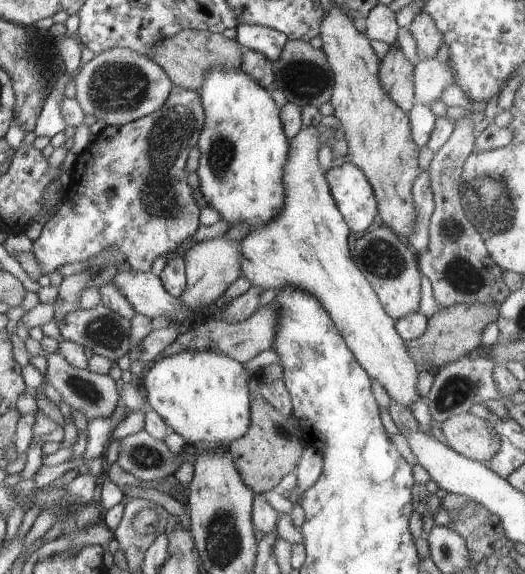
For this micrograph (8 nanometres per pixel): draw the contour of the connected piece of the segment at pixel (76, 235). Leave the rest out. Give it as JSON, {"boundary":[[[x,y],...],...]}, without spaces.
{"boundary":[[[174,85],[167,97],[167,100],[158,108],[155,112],[141,117],[136,121],[121,125],[121,126],[108,126],[105,127],[97,136],[93,138],[93,142],[89,146],[76,156],[75,164],[70,170],[70,182],[65,188],[65,196],[61,198],[61,204],[57,211],[55,211],[44,224],[44,229],[41,231],[39,238],[32,242],[31,252],[37,259],[38,266],[47,276],[52,270],[61,268],[65,264],[71,264],[72,262],[79,262],[83,260],[89,260],[96,252],[101,252],[104,248],[113,245],[117,247],[125,256],[126,261],[130,265],[130,268],[137,273],[146,273],[151,271],[151,266],[159,256],[166,256],[171,251],[175,251],[176,248],[189,240],[200,227],[199,214],[201,208],[197,207],[195,200],[193,199],[192,189],[187,183],[187,170],[185,162],[189,151],[193,146],[198,144],[198,138],[201,129],[204,125],[204,108],[202,105],[201,95],[198,92],[183,88],[179,85]]]}

